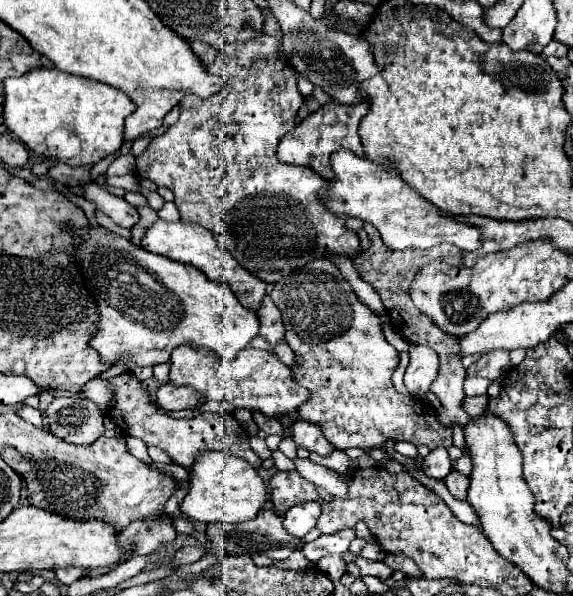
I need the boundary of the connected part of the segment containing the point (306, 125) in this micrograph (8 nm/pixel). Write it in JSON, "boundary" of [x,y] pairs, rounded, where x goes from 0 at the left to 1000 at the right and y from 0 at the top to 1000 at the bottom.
{"boundary":[[[593,171],[569,174],[555,188],[538,191],[510,221],[503,221],[503,225],[496,225],[496,232],[489,232],[485,265],[492,272],[503,272],[503,275],[538,275],[545,285],[562,292],[562,299],[579,305],[583,292],[579,292],[579,279],[576,279],[576,262],[586,252],[607,248],[607,252],[621,255],[625,262],[635,258],[632,238],[625,232],[625,208],[639,191],[642,191],[639,171],[628,171],[628,174],[593,174]]]}

